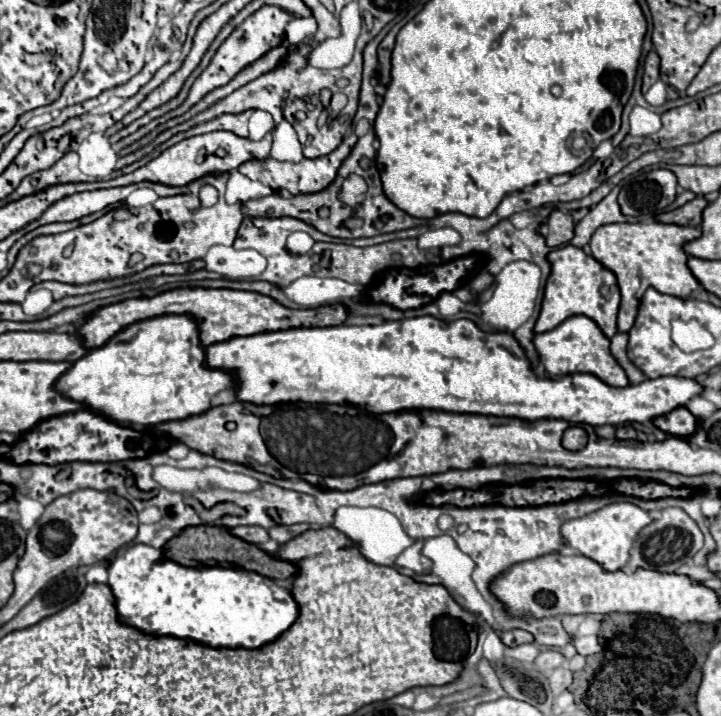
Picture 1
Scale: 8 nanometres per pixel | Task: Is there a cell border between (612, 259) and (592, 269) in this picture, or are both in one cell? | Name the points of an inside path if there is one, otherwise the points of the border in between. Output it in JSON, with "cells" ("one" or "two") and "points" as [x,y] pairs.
{"cells":"two","points":[[591,255],[600,264],[603,264],[604,268],[613,272],[614,276],[616,276],[621,296],[616,320],[617,333]]}

